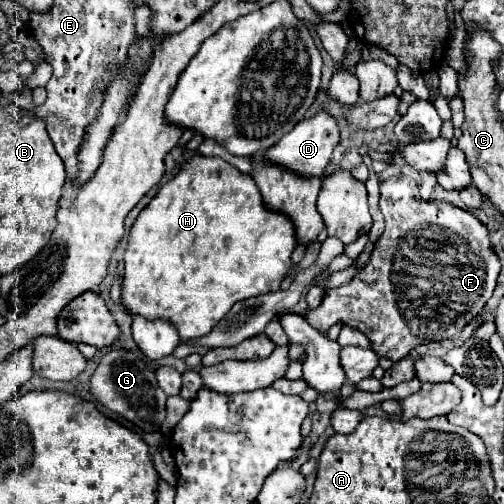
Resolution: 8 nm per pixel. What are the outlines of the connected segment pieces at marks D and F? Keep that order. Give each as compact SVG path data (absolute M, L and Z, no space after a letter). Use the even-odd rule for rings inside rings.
M319 112L313 118L303 120L301 124L297 124L297 128L287 132L273 148L265 150L263 158L267 162L271 162L273 166L291 170L291 172L295 172L299 176L305 176L305 178L307 176L321 176L323 178L325 176L325 168L331 162L331 154L333 154L337 144L339 144L337 122L329 114Z
M399 174L389 180L379 182L379 208L385 216L385 230L375 242L369 262L357 272L349 284L341 284L333 290L327 290L321 306L309 310L309 324L319 332L327 332L333 324L351 326L367 336L371 350L377 356L385 356L393 362L399 362L407 352L419 344L433 340L451 338L455 332L461 332L479 312L495 290L495 282L501 270L501 262L491 250L487 228L467 210L461 210L449 202L421 200L419 186L415 180ZM427 228L441 228L441 244L445 248L423 248L429 246Z

